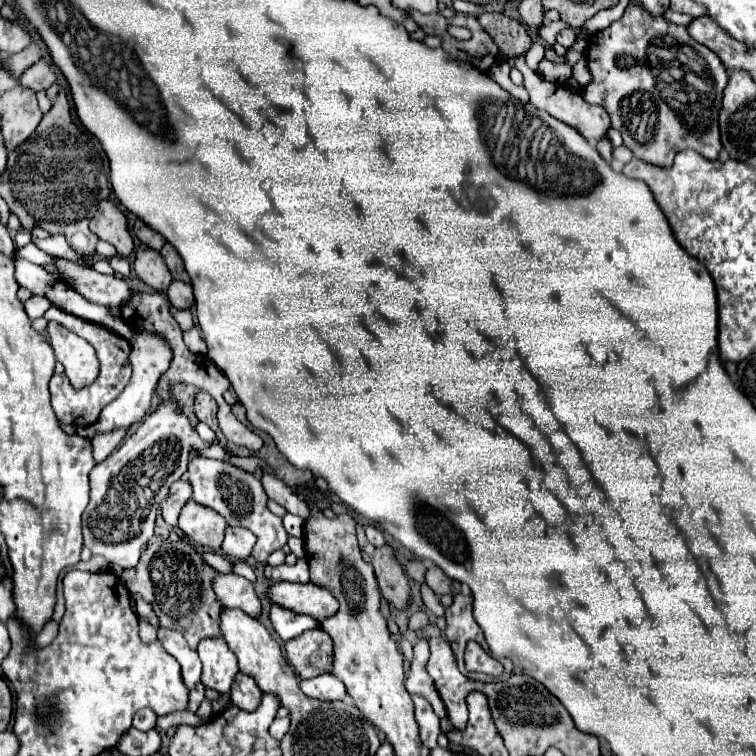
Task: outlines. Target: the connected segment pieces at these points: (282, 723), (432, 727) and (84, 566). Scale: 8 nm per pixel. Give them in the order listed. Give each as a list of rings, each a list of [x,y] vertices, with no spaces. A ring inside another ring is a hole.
[[[290,717],[274,719],[274,723],[272,723],[272,727],[270,727],[270,735],[280,741],[280,739],[288,733],[288,729],[290,729]]]
[[[414,695],[414,715],[416,715],[416,721],[418,721],[418,727],[420,727],[420,739],[422,743],[428,747],[428,749],[434,749],[438,745],[438,735],[440,735],[440,719],[438,715],[432,711],[430,703],[420,697],[420,695]]]
[[[93,555],[90,561],[80,561],[78,565],[76,565],[76,569],[92,573],[104,572],[104,569],[108,568],[108,562],[104,561],[104,558],[100,555]]]

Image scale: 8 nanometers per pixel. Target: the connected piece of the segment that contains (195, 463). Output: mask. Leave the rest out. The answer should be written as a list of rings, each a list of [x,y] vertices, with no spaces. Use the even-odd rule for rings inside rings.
[[[194,455],[188,463],[190,473],[190,485],[192,485],[192,499],[204,507],[214,509],[220,513],[230,527],[244,527],[256,535],[256,545],[252,551],[252,557],[258,563],[266,563],[268,555],[276,549],[282,549],[286,545],[286,531],[282,525],[282,517],[276,517],[266,507],[266,493],[260,485],[260,479],[254,473],[248,473],[230,461],[216,461],[208,459],[204,455]]]

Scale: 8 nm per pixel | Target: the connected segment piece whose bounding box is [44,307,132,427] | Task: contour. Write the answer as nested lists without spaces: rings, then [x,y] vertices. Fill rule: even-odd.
[[[50,307],[44,317],[52,319],[52,321],[58,321],[60,325],[64,325],[66,329],[70,329],[72,333],[84,337],[94,349],[96,349],[96,355],[98,355],[98,361],[100,361],[100,373],[98,373],[98,379],[92,383],[92,385],[86,385],[84,389],[74,389],[68,381],[68,377],[62,373],[62,375],[52,375],[50,379],[50,393],[52,393],[52,409],[58,417],[60,423],[64,425],[74,425],[74,427],[86,427],[86,425],[92,425],[98,421],[98,415],[100,411],[110,403],[114,401],[122,389],[128,385],[130,381],[130,375],[132,375],[132,367],[130,367],[130,361],[128,361],[128,355],[130,355],[130,345],[126,339],[118,337],[116,333],[112,333],[110,329],[102,327],[102,325],[96,325],[96,323],[90,323],[90,321],[84,321],[80,317],[74,317],[58,307]]]

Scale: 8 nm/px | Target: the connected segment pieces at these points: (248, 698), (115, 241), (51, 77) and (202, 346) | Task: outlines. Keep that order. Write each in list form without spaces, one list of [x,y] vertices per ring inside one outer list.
[[[236,673],[236,679],[234,679],[232,689],[230,689],[232,703],[244,711],[256,709],[256,705],[260,703],[260,697],[262,697],[262,691],[256,685],[256,681],[246,673]]]
[[[110,201],[98,203],[98,211],[90,221],[90,229],[98,235],[98,239],[112,243],[120,257],[128,257],[132,253],[134,243],[126,227],[126,217]]]
[[[38,61],[34,63],[32,67],[28,67],[22,77],[20,77],[20,85],[32,89],[34,93],[38,91],[46,91],[52,83],[56,81],[56,73],[54,73],[54,67],[46,61]]]
[[[195,324],[194,329],[190,329],[186,333],[183,333],[183,339],[185,345],[192,353],[196,353],[196,355],[207,355],[208,347],[201,336],[198,325]]]

